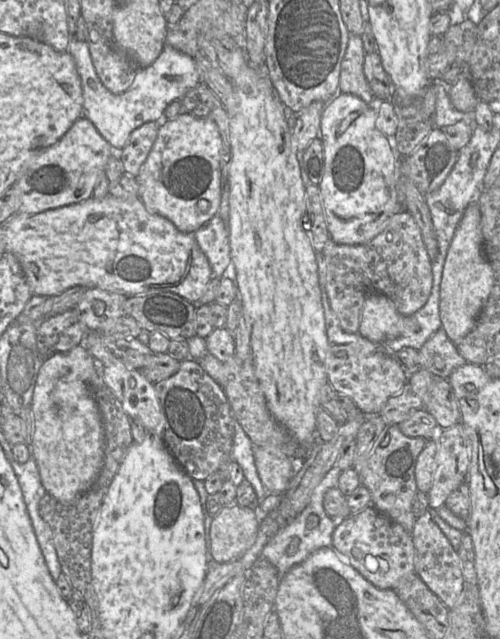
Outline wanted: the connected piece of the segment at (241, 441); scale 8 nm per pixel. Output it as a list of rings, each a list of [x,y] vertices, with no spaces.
[[[233,417],[234,438],[231,450],[231,460],[236,462],[242,469],[244,478],[253,487],[259,503],[269,495],[264,488],[255,466],[253,443],[239,422]]]

